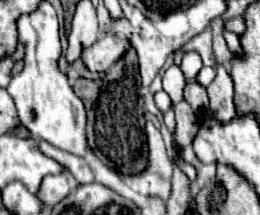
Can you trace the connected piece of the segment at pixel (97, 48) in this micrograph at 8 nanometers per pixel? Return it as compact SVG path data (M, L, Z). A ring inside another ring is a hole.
M106 34L82 52L82 60L92 72L106 72L128 52L128 48L128 40L122 40L114 34Z

